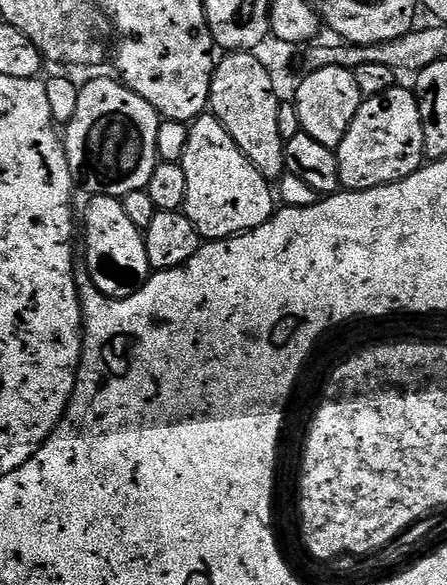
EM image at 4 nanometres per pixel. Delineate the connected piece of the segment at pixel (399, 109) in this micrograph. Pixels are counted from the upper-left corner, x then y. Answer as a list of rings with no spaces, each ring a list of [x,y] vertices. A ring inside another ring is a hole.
[[[398,85],[365,99],[355,113],[355,121],[351,121],[351,129],[347,129],[347,137],[343,137],[335,150],[339,161],[339,181],[346,191],[366,191],[388,183],[399,183],[411,173],[415,173],[426,162],[423,121],[416,94],[410,88],[408,91],[404,85]]]

